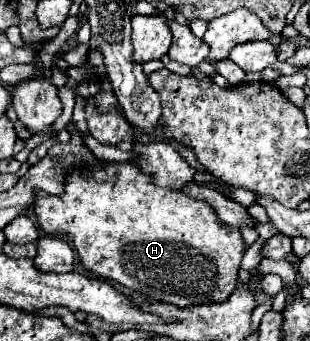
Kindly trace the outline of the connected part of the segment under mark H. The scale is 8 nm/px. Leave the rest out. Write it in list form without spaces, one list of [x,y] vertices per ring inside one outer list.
[[[106,163],[94,169],[74,169],[68,173],[66,191],[62,195],[38,191],[34,211],[42,231],[66,239],[78,251],[80,263],[88,271],[156,301],[176,307],[224,303],[236,289],[240,261],[244,257],[244,239],[238,227],[224,225],[208,203],[186,197],[182,191],[158,187],[154,179],[142,173],[134,163]]]

